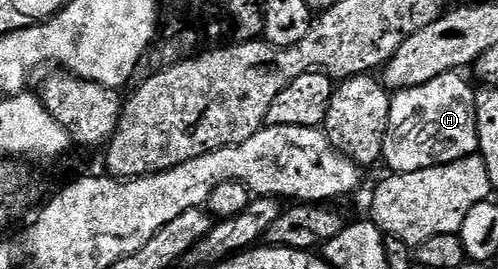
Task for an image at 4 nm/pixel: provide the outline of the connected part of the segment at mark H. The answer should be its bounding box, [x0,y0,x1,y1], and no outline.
[382,72,479,174]

